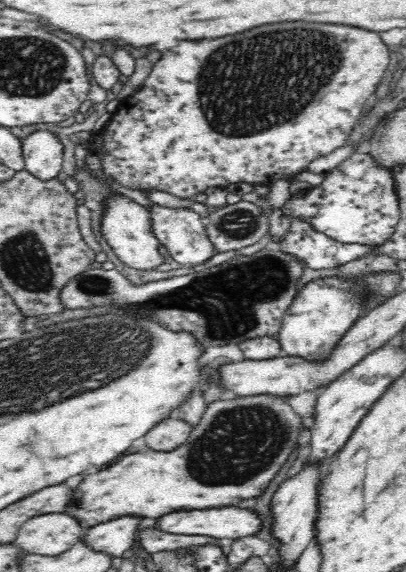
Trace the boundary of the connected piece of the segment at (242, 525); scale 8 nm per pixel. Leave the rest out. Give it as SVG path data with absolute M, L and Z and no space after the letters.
M223 507L223 509L205 509L205 511L185 511L185 513L169 513L157 519L157 525L163 531L177 533L177 535L203 535L211 539L219 539L221 543L233 543L241 541L241 537L251 537L255 533L261 533L263 519L253 509L241 509L241 507Z

